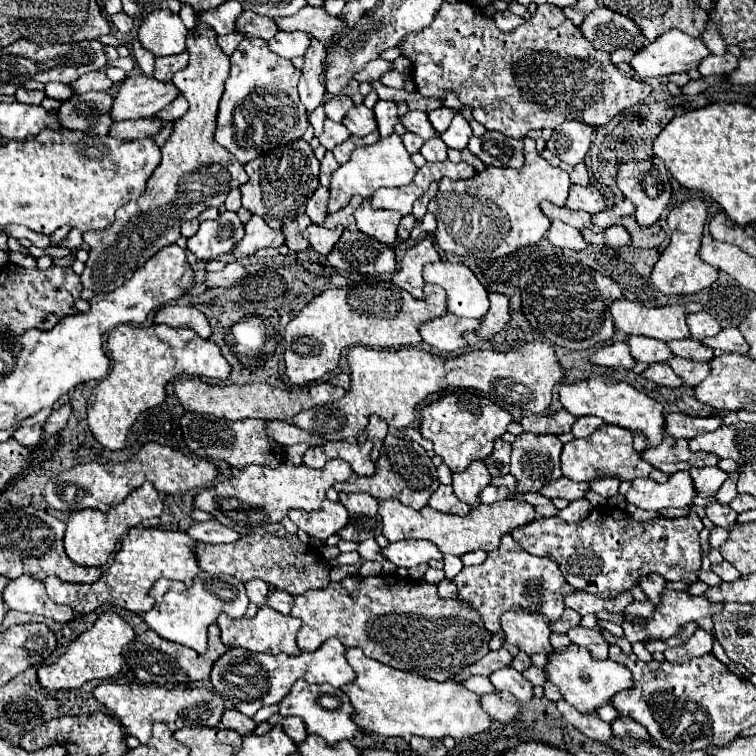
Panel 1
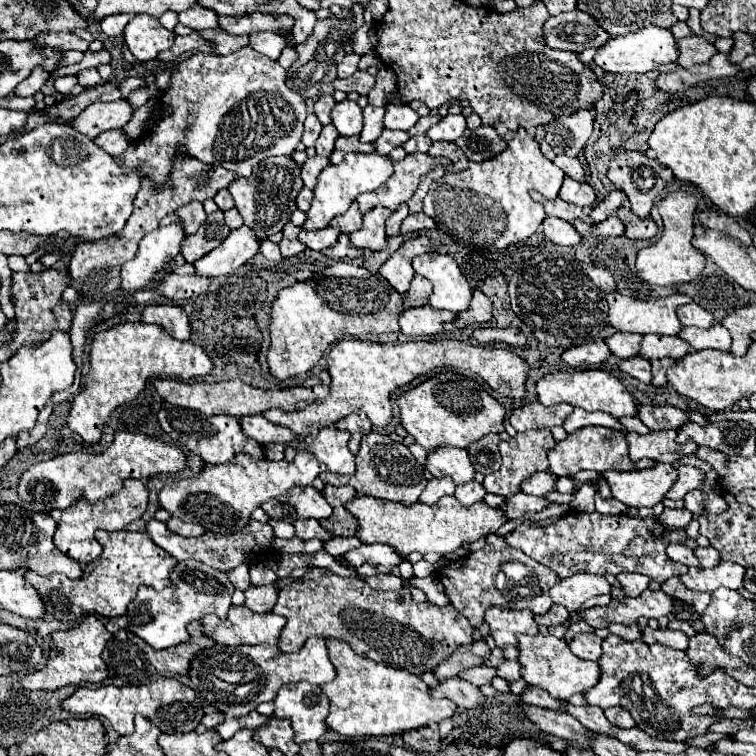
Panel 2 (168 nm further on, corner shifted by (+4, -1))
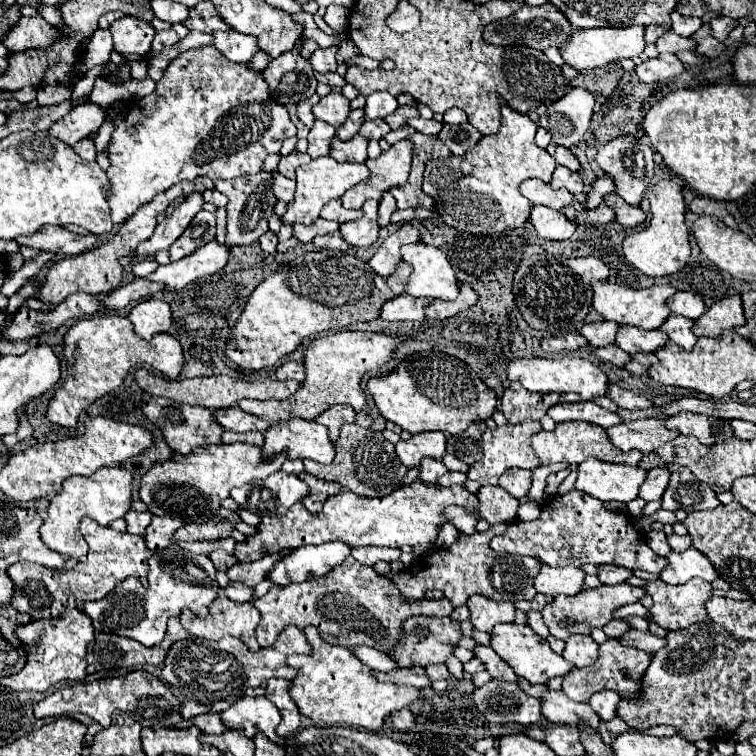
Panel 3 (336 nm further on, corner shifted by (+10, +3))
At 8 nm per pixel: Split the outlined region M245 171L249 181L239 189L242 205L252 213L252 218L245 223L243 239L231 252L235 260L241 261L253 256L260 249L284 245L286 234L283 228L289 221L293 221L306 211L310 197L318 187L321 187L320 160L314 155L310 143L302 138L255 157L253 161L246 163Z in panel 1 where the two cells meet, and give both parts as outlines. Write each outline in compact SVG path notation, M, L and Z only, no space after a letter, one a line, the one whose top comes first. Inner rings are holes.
M302 138L255 157L246 163L245 171L249 181L239 187L242 205L274 229L283 229L289 221L304 213L310 197L321 187L320 160L314 155L310 143Z
M252 214L250 221L245 223L243 239L237 243L231 255L235 260L244 261L260 249L278 248L284 243L286 243L286 234L283 229L274 229L262 217Z

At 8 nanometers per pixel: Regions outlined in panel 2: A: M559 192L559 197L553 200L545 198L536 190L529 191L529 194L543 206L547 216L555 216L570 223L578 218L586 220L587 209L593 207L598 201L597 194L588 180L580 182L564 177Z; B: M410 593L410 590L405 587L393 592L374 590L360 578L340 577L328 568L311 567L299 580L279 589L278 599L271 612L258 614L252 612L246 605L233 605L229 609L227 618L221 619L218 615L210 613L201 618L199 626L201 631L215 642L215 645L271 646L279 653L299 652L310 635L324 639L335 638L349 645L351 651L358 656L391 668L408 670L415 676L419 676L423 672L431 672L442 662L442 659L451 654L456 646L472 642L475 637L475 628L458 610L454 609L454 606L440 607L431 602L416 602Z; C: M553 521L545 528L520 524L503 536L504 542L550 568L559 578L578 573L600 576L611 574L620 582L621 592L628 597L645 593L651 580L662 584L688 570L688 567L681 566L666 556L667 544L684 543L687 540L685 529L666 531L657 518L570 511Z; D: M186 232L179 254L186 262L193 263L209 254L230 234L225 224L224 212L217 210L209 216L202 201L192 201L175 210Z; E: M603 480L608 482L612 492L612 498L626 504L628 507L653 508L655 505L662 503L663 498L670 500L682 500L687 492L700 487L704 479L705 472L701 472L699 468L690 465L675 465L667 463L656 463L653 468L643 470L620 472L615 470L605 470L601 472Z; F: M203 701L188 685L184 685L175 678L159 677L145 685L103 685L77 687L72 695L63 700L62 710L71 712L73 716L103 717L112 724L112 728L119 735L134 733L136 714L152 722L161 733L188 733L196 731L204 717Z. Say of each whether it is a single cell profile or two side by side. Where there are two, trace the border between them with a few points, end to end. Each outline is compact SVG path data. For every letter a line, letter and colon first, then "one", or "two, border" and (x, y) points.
A: two, border (559, 197), (583, 206), (586, 209)
B: two, border (271, 611), (281, 615), (285, 620), (285, 624), (277, 636), (276, 649)
C: two, border (615, 576), (621, 572), (637, 572), (643, 573), (651, 579)
D: two, border (208, 216), (194, 233), (186, 235)
E: two, border (676, 467), (676, 477), (665, 492), (665, 496)
F: one

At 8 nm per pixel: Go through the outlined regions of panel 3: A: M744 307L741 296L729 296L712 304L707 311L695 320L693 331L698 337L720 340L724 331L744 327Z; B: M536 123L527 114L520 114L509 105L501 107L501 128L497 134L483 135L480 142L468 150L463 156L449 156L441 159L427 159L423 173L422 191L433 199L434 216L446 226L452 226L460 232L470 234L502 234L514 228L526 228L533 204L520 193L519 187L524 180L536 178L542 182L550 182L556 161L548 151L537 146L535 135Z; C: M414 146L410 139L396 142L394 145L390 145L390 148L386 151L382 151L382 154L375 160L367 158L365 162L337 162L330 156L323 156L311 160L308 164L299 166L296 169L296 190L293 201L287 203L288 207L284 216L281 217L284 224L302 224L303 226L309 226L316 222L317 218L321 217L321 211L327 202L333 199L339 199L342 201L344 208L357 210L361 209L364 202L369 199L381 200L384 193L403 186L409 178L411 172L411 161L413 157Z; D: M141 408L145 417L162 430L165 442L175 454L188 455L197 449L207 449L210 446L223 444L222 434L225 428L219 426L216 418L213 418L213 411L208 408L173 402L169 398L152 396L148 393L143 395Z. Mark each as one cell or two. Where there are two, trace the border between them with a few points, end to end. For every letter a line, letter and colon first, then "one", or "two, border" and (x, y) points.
A: one
B: one
C: two, border (366, 161), (368, 176), (352, 185), (338, 198)
D: one

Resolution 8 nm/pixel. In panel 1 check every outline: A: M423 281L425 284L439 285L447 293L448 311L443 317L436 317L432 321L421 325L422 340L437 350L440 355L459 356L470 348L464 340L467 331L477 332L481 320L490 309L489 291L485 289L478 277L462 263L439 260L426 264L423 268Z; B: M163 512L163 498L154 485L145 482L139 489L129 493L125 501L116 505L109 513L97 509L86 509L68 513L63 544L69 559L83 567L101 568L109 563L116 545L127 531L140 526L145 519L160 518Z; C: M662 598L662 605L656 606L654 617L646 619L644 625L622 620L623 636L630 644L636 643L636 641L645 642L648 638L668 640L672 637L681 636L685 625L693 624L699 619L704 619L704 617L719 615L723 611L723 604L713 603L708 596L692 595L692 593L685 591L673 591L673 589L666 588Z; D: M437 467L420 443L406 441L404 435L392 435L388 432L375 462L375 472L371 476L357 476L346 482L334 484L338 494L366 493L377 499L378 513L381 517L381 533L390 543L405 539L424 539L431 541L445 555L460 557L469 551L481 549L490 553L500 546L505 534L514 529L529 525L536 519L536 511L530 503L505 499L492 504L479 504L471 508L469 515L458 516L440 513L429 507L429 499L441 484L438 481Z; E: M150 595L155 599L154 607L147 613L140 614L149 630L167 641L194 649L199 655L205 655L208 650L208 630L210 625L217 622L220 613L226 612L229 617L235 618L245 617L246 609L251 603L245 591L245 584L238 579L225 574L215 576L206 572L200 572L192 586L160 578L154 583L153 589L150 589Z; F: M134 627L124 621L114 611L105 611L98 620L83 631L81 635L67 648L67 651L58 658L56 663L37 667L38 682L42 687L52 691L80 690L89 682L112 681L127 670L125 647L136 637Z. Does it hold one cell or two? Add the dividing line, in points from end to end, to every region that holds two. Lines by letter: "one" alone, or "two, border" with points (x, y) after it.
A: two, border (449, 312), (458, 316), (480, 320)
B: one
C: one
D: two, border (379, 501), (394, 497), (414, 509), (428, 506)
E: one
F: one

